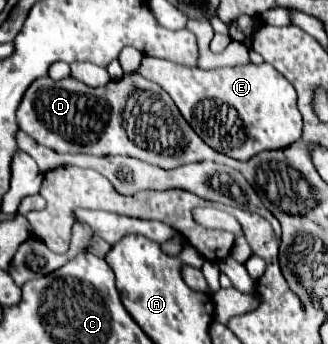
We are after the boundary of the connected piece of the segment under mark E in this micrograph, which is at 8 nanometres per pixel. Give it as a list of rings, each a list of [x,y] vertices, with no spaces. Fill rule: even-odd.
[[[143,57],[137,73],[161,85],[171,95],[193,131],[199,133],[209,147],[223,155],[247,161],[265,149],[281,149],[301,137],[303,123],[297,109],[297,91],[269,63],[247,63],[205,71],[183,67],[165,59]]]

